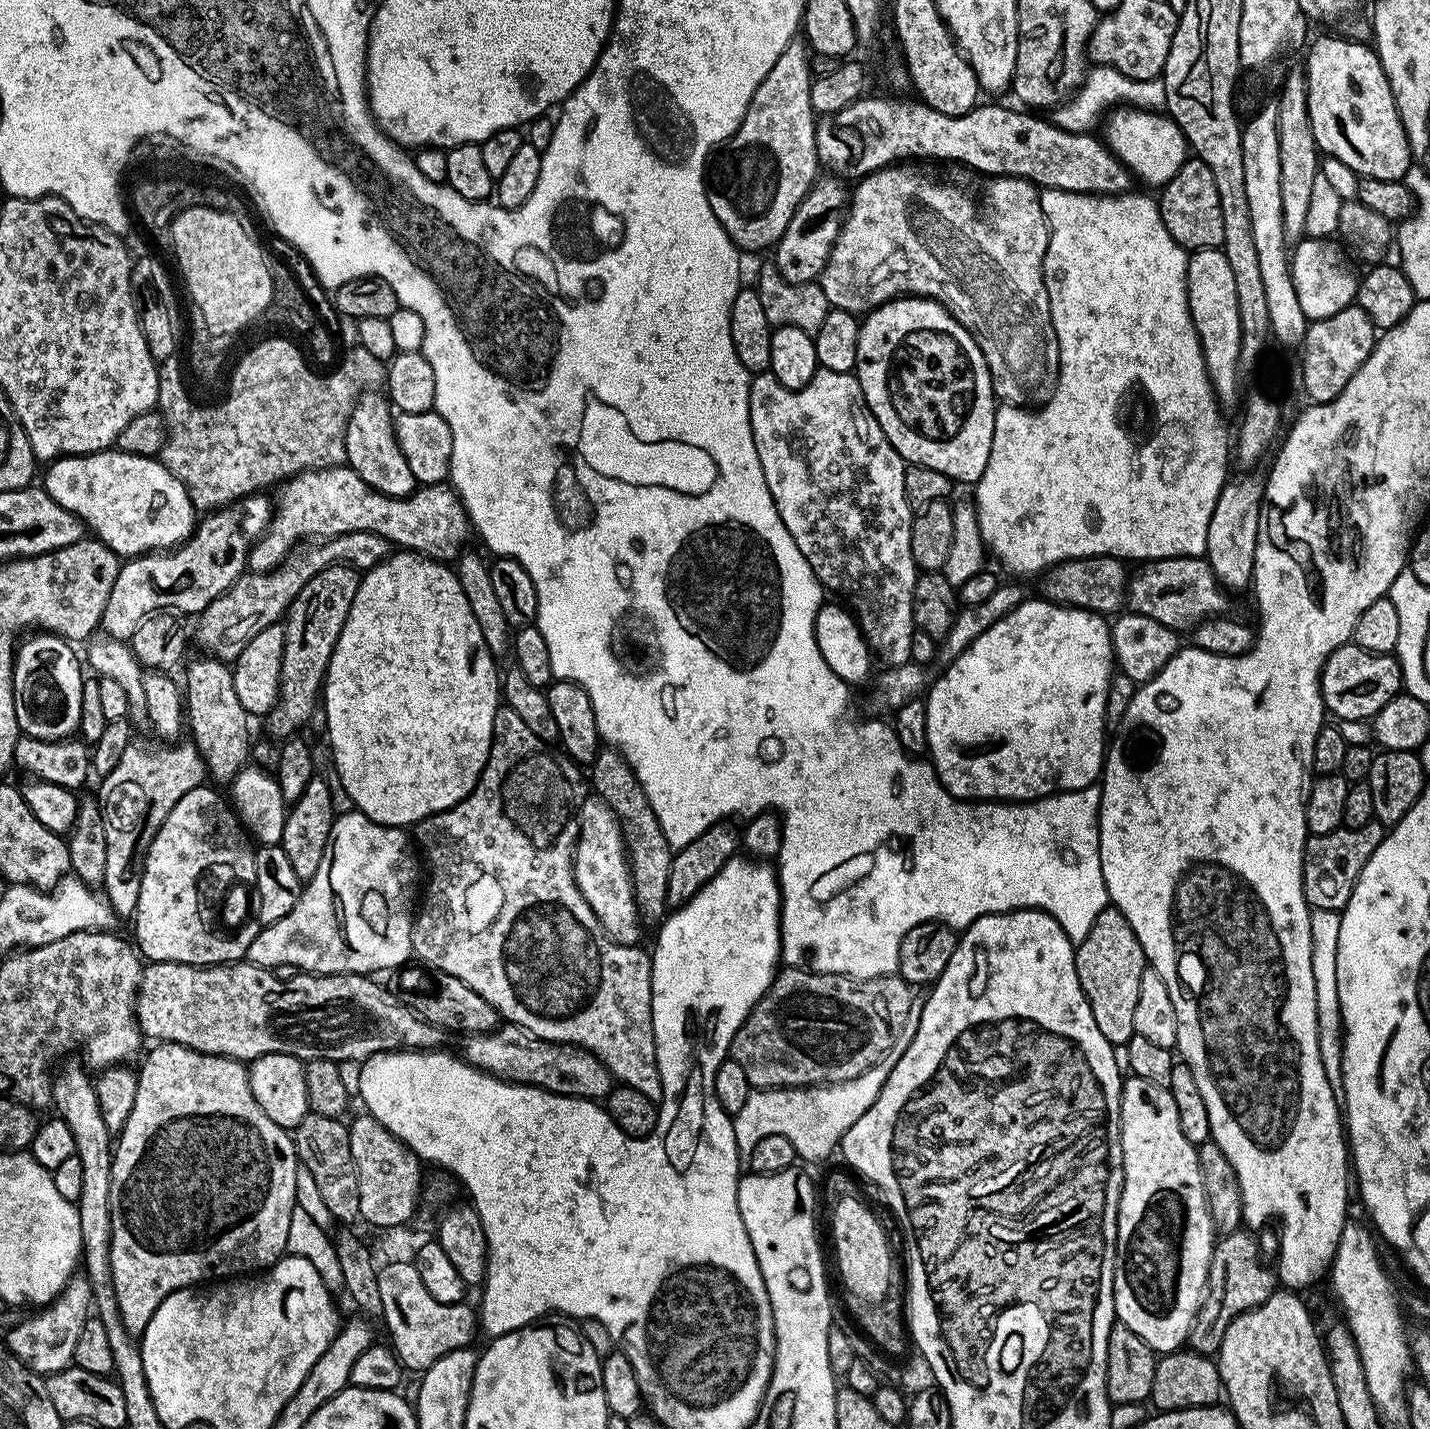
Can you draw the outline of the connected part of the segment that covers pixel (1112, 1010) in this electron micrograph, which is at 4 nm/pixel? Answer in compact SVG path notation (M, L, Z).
M1109 906L1098 914L1098 918L1094 918L1090 934L1086 934L1084 941L1075 945L1075 949L1078 982L1090 1002L1094 1022L1098 1022L1098 1030L1102 1030L1102 1038L1114 1046L1127 1045L1128 1039L1134 1035L1138 986L1146 967L1142 942L1138 942L1130 922L1126 922L1120 911Z

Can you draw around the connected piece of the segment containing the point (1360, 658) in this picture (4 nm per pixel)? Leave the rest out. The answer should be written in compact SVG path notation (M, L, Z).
M1351 642L1336 648L1334 654L1326 658L1320 671L1320 693L1324 707L1336 715L1337 721L1362 720L1375 717L1377 712L1402 692L1400 663L1395 655L1383 656L1377 652L1367 652Z

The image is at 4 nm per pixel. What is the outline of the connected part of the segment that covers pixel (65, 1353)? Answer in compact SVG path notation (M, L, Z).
M74 1274L52 1303L33 1311L36 1312L33 1316L26 1317L21 1324L16 1324L9 1330L6 1347L32 1372L39 1372L45 1378L52 1376L72 1364L78 1334L90 1319L93 1308L92 1283L86 1275Z

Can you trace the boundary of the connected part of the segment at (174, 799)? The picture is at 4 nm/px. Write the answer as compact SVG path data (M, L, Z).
M176 742L171 746L158 746L153 752L143 752L130 746L118 766L100 781L98 801L106 830L106 868L102 885L103 895L117 917L135 917L140 889L142 854L147 852L154 834L166 822L166 814L174 810L182 794L201 787L206 780L204 759L191 742Z

